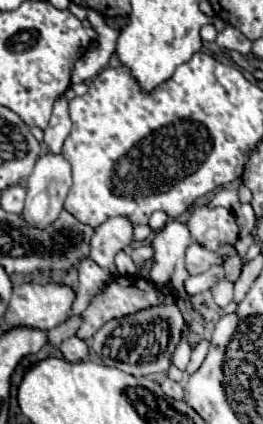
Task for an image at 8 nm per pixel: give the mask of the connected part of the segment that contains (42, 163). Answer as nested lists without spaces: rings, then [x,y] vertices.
[[[44,154],[42,158],[38,158],[32,174],[26,178],[26,206],[22,212],[22,218],[34,226],[34,228],[48,228],[52,222],[58,220],[62,208],[64,208],[64,200],[66,194],[72,186],[72,172],[70,172],[70,164],[62,158],[62,154]]]

